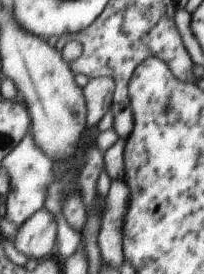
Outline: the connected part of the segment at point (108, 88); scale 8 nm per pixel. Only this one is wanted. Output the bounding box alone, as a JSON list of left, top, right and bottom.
[82,76,114,127]

